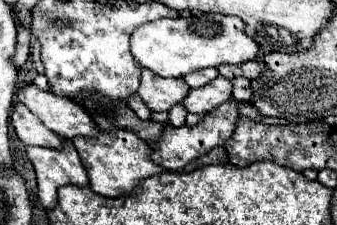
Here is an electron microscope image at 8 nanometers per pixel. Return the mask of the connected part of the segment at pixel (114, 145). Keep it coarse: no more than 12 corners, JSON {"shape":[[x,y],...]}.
{"shape":[[130,130],[74,138],[90,188],[136,194],[168,172]]}

